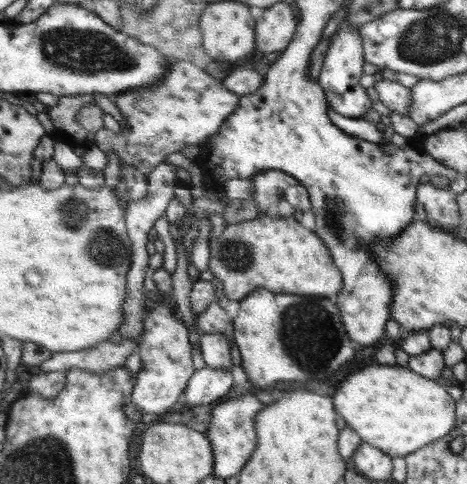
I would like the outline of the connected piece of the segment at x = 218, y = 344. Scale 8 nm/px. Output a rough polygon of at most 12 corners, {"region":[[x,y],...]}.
{"region":[[231,331],[200,335],[200,350],[215,370],[233,366]]}

